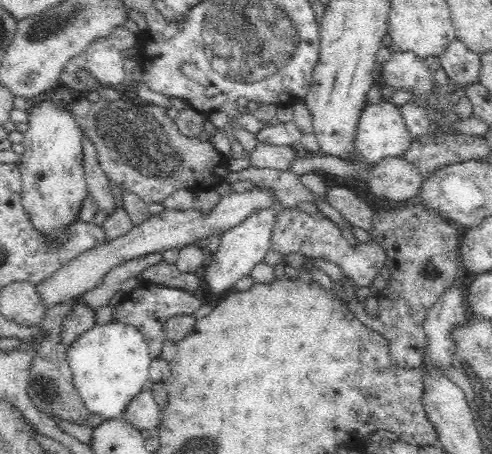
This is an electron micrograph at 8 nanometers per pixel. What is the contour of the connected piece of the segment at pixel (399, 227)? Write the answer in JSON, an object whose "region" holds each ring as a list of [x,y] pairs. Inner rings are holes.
{"region":[[[416,199],[394,211],[374,212],[372,229],[367,232],[372,242],[385,249],[385,266],[390,270],[390,276],[386,287],[379,293],[379,315],[368,315],[364,304],[355,296],[357,286],[342,272],[342,287],[348,295],[348,308],[365,327],[380,333],[388,341],[391,359],[398,366],[415,371],[423,366],[427,343],[423,326],[428,312],[439,297],[459,279],[458,243],[462,233],[459,227],[446,220],[438,211]]]}

